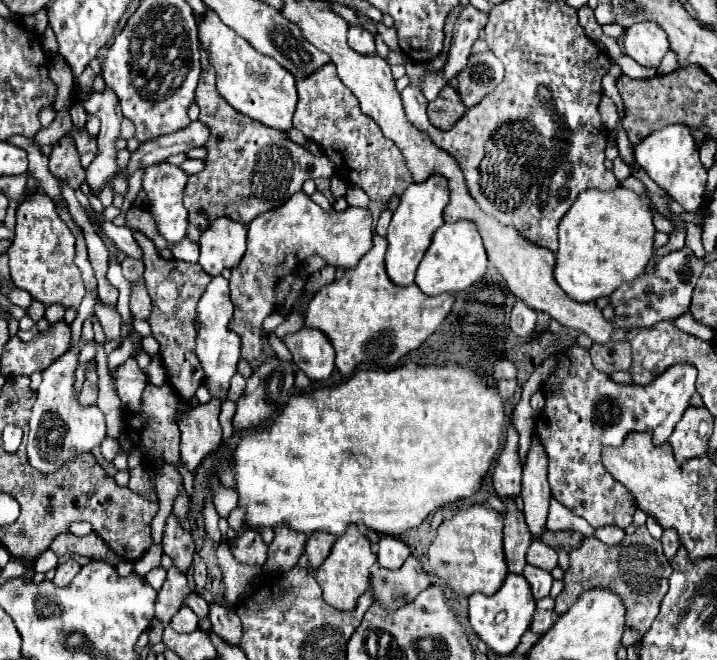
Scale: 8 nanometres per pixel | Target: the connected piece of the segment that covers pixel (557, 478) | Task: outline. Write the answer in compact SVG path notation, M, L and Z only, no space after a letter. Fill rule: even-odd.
M572 346L564 350L558 356L558 368L554 370L554 376L550 376L542 392L546 394L546 408L544 414L540 414L540 422L536 422L536 432L544 442L544 448L550 458L550 486L552 486L552 496L572 510L576 516L582 516L588 520L594 528L602 526L620 526L628 528L632 524L632 516L636 510L636 500L628 490L622 490L622 484L612 478L612 474L606 472L602 460L600 460L600 450L604 444L608 446L618 446L622 444L624 436L632 430L648 430L652 432L654 444L664 444L670 434L674 432L676 424L680 422L684 410L690 406L690 398L696 392L696 376L698 370L694 364L674 364L670 366L662 376L654 378L648 386L640 384L618 384L604 372L598 372L592 366L590 354L586 348Z

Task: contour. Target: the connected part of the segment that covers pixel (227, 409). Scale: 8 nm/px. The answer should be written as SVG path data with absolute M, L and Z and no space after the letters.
M230 400L223 402L221 406L221 413L219 416L220 424L222 426L222 441L226 442L233 434L232 418L236 411L236 403Z

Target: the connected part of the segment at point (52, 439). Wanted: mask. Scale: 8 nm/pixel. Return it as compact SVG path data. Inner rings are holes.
M92 320L84 322L80 340L72 346L66 354L62 354L46 372L42 372L42 384L38 388L38 400L32 408L30 416L30 434L28 434L28 460L40 472L56 472L62 464L82 452L90 452L94 446L106 436L106 420L102 410L96 404L80 406L80 392L76 392L76 368L78 368L78 354L86 342L94 340L92 334Z

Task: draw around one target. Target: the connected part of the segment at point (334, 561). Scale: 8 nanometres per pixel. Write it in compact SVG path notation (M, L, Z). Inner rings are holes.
M350 524L346 532L334 542L330 556L316 570L316 580L324 590L324 600L338 610L352 610L356 600L370 588L370 568L376 562L376 554L372 552L370 540L358 530L356 524Z

